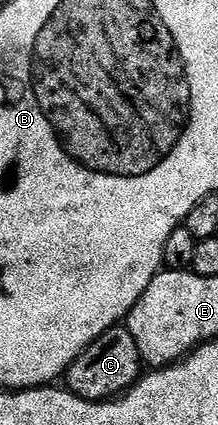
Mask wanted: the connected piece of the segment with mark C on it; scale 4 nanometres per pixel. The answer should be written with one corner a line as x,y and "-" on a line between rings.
117,326
106,330
70,365
66,384
73,394
87,400
111,400
129,392
140,381
145,368
144,355
138,350
138,342
134,342
134,334
126,326

